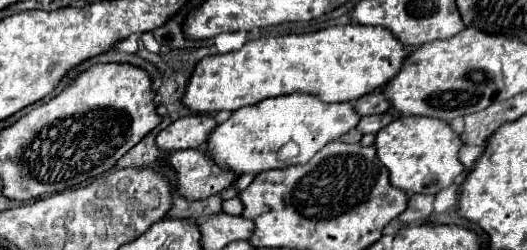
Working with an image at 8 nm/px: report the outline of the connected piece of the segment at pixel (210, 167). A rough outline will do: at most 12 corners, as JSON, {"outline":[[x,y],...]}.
{"outline":[[179,150],[163,164],[177,172],[177,192],[209,198],[237,176],[215,168],[203,150]]}

